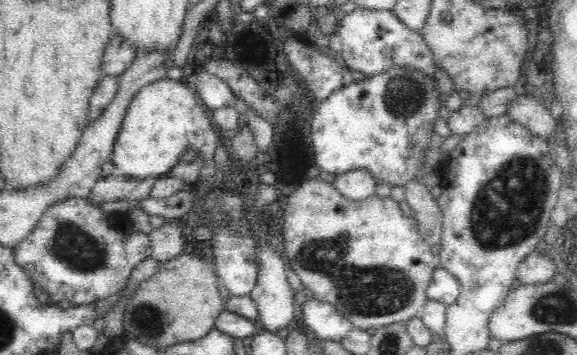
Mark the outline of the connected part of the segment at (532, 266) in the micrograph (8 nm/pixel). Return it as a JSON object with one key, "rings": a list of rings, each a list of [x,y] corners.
{"rings":[[[536,250],[519,263],[516,278],[519,279],[520,285],[535,285],[547,283],[555,274],[557,271],[553,259]]]}

